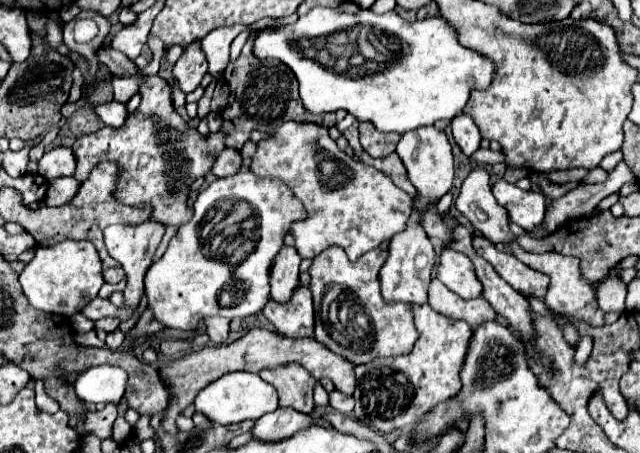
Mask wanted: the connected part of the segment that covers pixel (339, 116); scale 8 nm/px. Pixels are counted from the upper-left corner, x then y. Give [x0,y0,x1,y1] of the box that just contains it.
[222,31,346,149]

